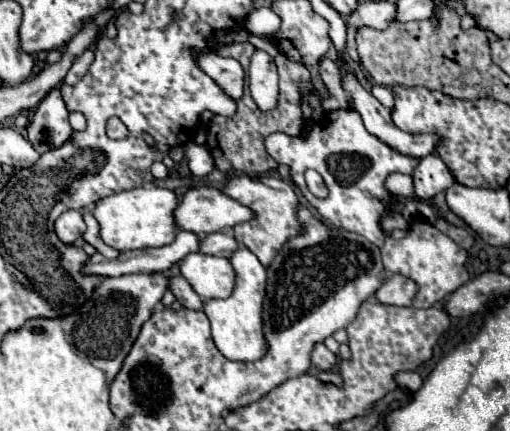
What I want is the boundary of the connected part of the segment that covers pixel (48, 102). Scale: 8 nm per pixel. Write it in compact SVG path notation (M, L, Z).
M47 94L35 108L27 124L27 138L39 154L49 152L51 148L59 148L71 138L73 130L67 116L69 112L61 94Z

